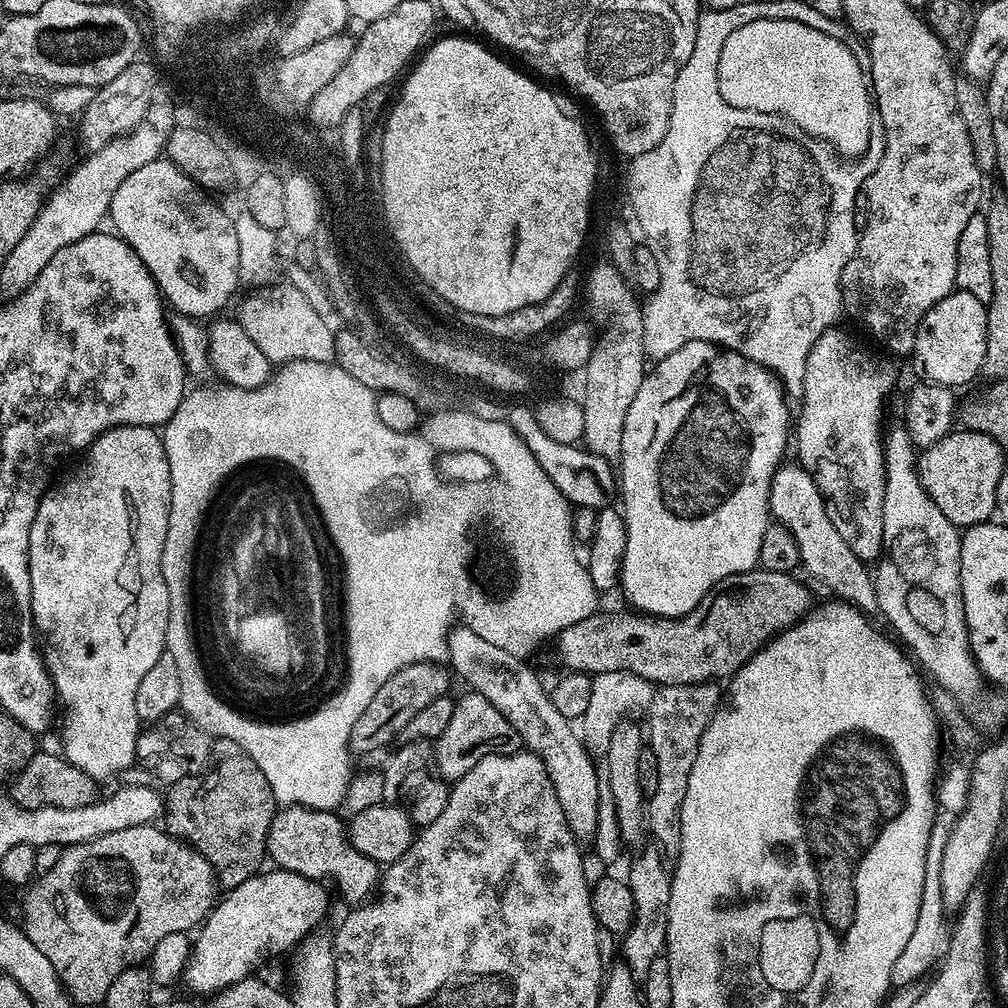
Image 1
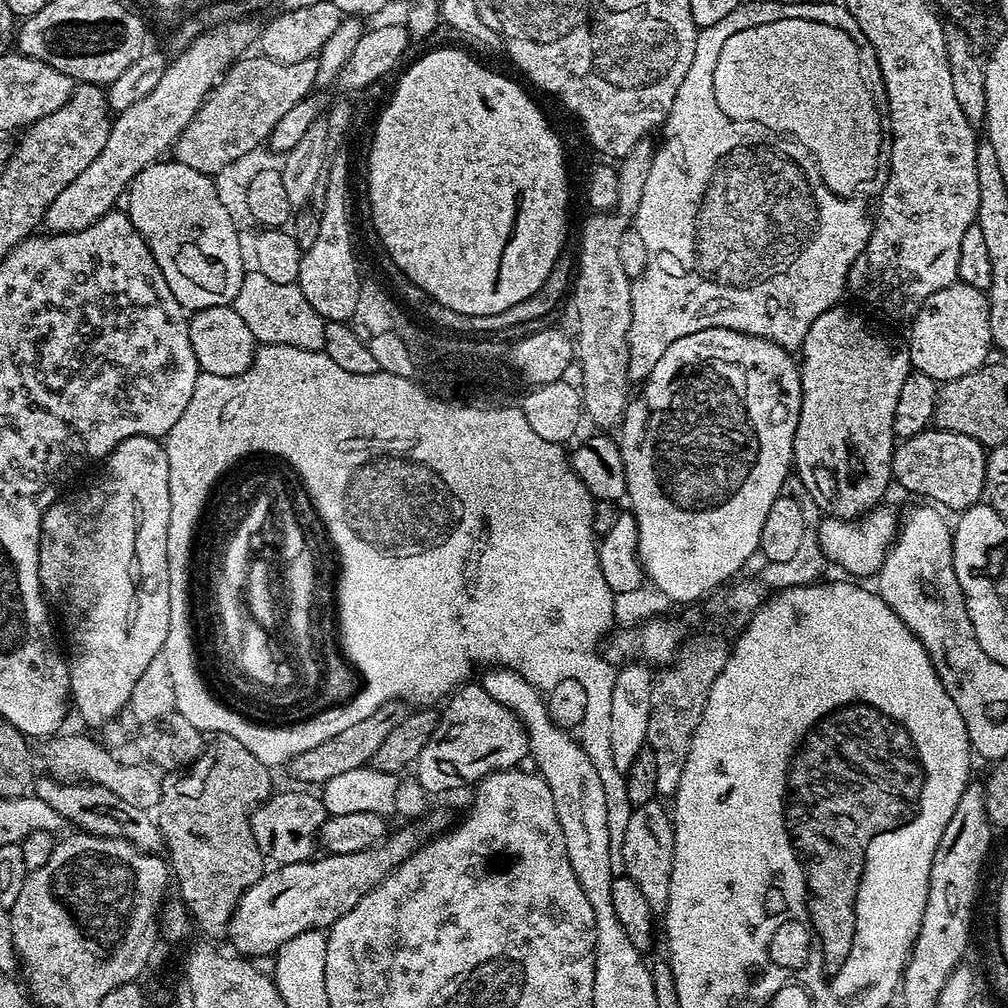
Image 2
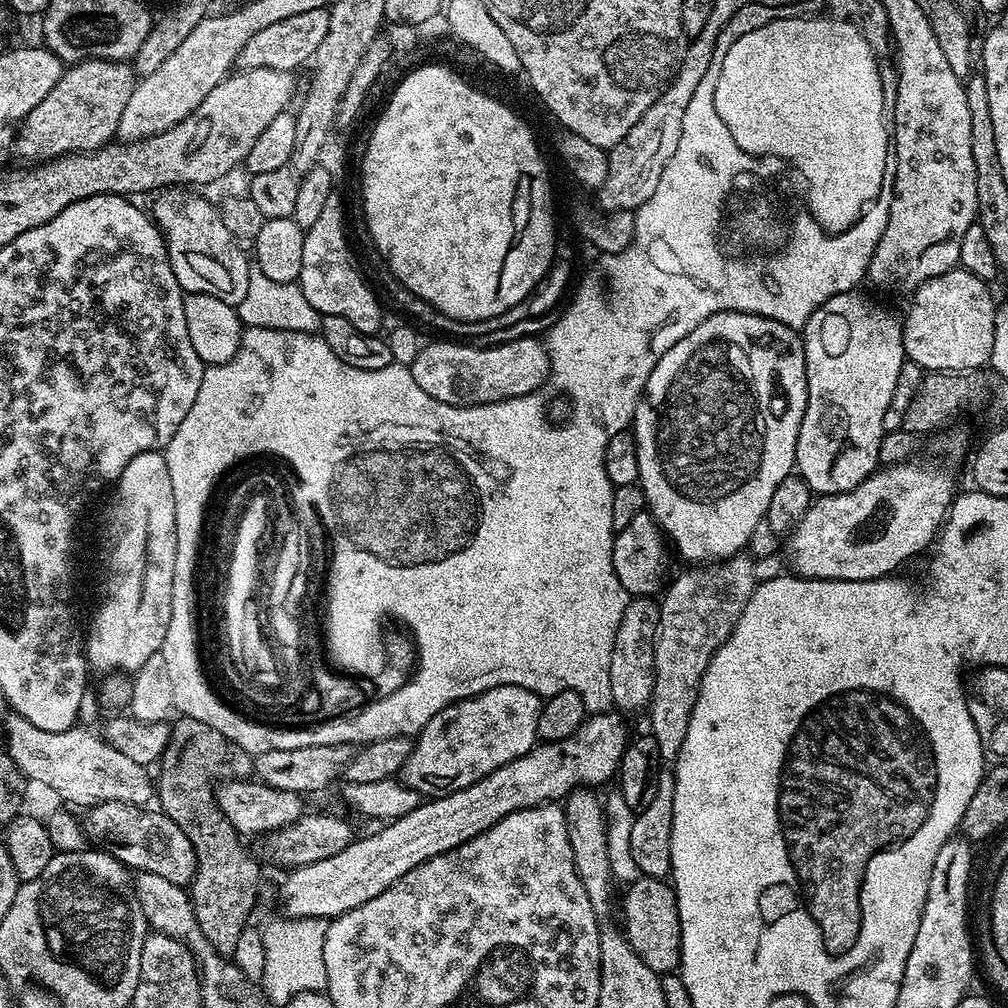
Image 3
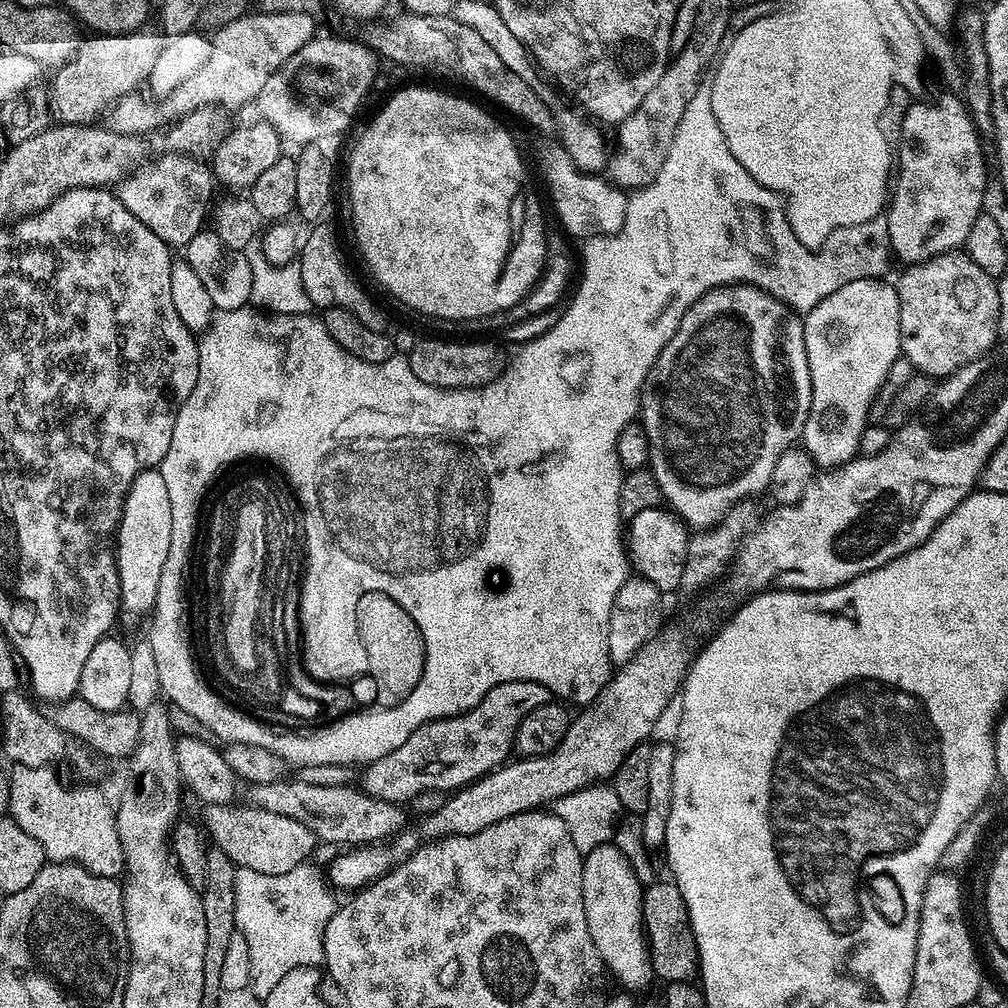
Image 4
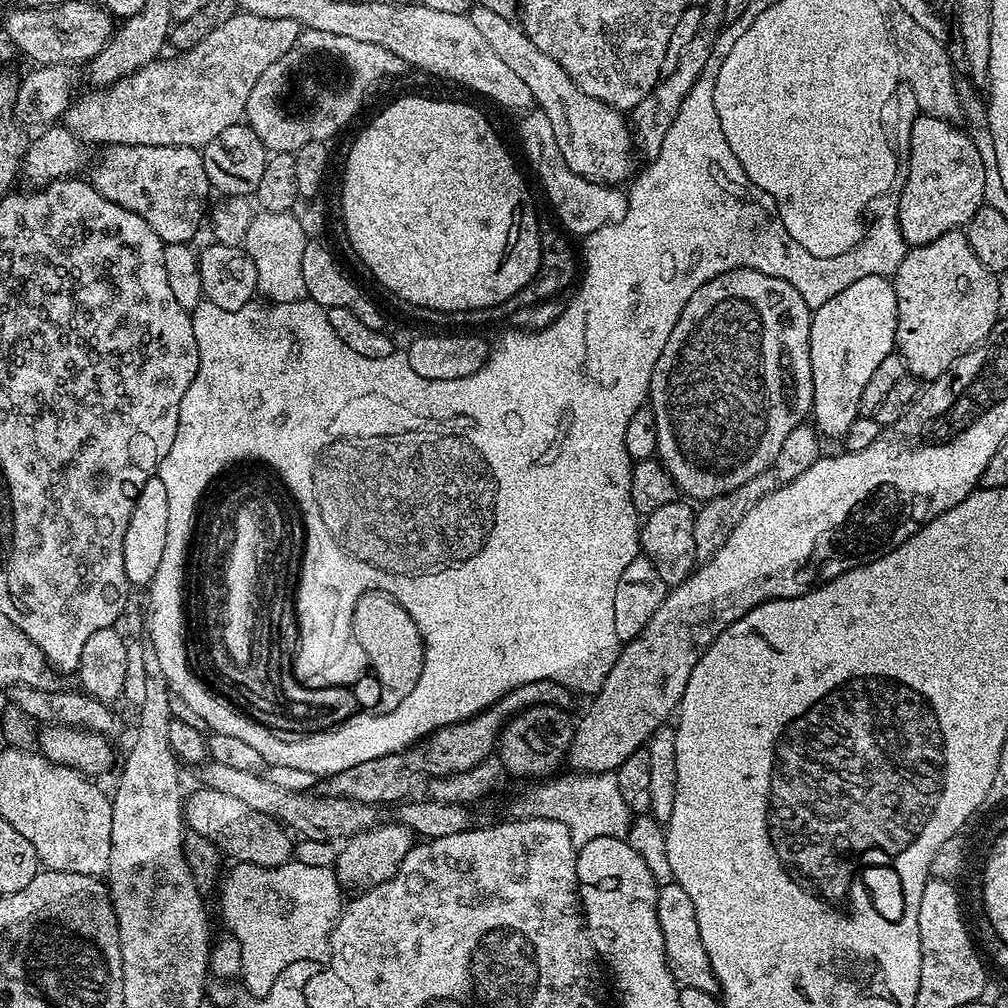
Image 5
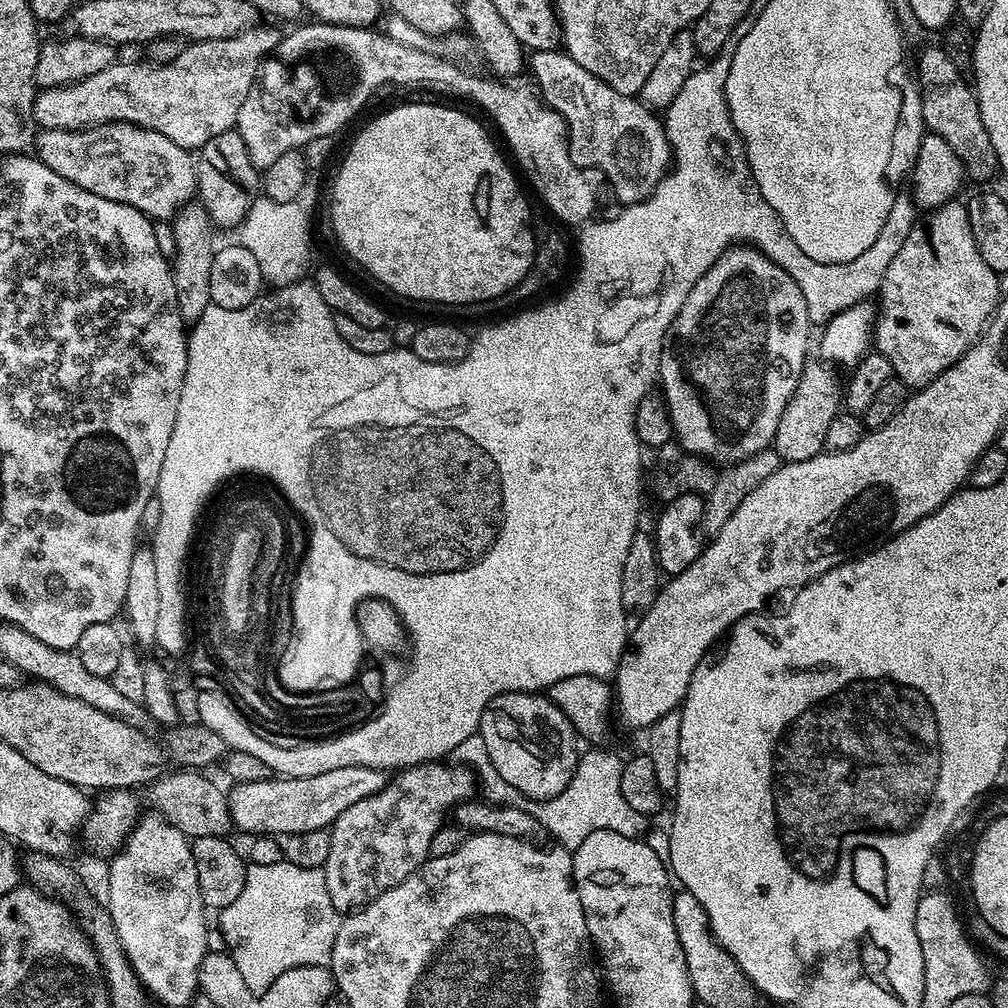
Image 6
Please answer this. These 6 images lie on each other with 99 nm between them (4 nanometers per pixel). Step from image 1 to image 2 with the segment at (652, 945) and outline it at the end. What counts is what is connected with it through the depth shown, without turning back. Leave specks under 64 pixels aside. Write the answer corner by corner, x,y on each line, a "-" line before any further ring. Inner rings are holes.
659,799
651,800
645,804
637,804
630,814
630,822
626,825
626,834
622,837
622,862
624,863
624,875
636,883
642,890
646,900
650,902
650,910
653,914
662,914
668,909
670,898
670,874
674,866
674,830
669,809
660,805

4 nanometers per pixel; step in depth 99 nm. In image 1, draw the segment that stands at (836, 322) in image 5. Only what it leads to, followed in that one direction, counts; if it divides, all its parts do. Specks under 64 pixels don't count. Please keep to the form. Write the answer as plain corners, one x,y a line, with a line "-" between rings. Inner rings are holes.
831,327
811,347
806,360
804,394
799,397
800,417
794,420
794,448
800,455
798,464
812,476
824,496
830,518
839,537
851,553
865,562
879,561
886,545
884,542
884,495
888,471
884,468
884,442
880,419
883,418
884,399
896,384
896,364
891,357
868,352
844,331

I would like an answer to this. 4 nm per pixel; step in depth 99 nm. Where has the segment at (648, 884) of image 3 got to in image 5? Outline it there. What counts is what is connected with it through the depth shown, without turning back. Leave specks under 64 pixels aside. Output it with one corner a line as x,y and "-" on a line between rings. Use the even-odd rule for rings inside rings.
675,882
659,885
656,893
656,909
658,910
658,926
662,926
662,942
666,946
666,958
670,966
670,974
676,979
680,988
717,991
716,975
706,954
706,946
702,946
702,934
698,931
698,914
694,910
694,902
690,902
690,894
682,890

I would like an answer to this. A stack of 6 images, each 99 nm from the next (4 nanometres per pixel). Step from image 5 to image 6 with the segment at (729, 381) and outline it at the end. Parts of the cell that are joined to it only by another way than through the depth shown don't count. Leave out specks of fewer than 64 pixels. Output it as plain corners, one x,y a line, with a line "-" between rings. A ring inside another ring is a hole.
751,246
727,248
718,258
718,262
714,262
714,266
710,266
710,270
706,270
706,274
702,274
702,278
698,278
698,282
694,282
686,302
682,302
682,310
678,310
678,314
668,327
668,334
664,338
658,384
662,389
665,402
668,403
672,431
680,447
694,456
707,458
720,466
736,464
769,447
772,439
776,437
778,422
782,422
784,411
787,410
796,388
800,385
802,370
810,360
808,328
810,329
810,321
806,310
806,298
802,298
802,290
798,290
798,282
794,282
794,278
790,278
790,274
786,274
786,270
782,270
782,266
778,266
766,254
762,254
759,248

